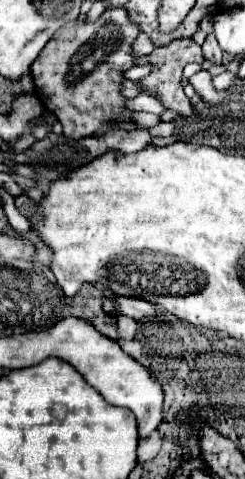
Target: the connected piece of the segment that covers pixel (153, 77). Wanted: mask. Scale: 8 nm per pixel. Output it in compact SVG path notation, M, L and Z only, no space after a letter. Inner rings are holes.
M174 39L170 45L156 47L148 59L154 63L154 71L140 81L142 89L150 95L160 95L162 105L166 105L166 95L182 95L182 69L192 61L192 53L202 53L200 45L192 39Z

